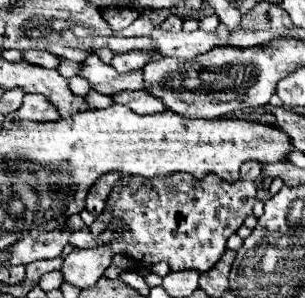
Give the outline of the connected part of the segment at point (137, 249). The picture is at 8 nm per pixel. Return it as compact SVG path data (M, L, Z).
M254 161L244 163L236 183L220 183L214 175L198 181L188 173L174 173L172 177L156 179L122 177L108 197L108 209L92 223L92 233L96 235L102 229L112 227L118 219L122 221L120 225L124 235L122 239L108 243L116 249L116 253L126 253L144 265L164 261L172 271L194 269L204 273L220 261L226 251L228 237L236 233L246 217L252 215L252 207L256 203L254 179L260 171L262 165Z

